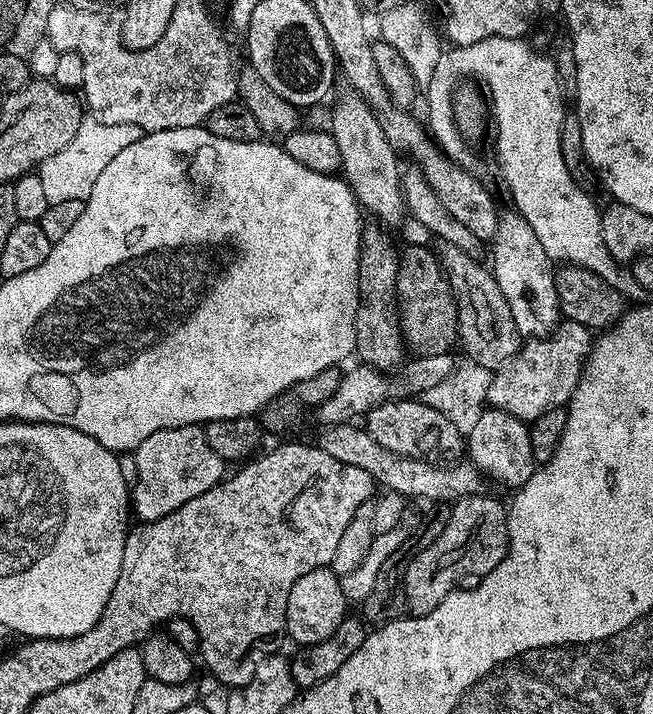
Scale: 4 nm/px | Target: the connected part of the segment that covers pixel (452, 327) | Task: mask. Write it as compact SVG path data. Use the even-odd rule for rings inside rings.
M405 247L400 257L396 303L400 305L400 325L409 349L421 356L452 352L458 340L458 310L452 287L439 255L431 247Z

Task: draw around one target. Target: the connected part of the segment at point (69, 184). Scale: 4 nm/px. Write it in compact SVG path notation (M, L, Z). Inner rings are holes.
M95 118L81 119L78 130L58 154L43 160L38 165L38 175L42 178L42 186L46 193L46 202L57 204L58 202L85 201L94 190L94 182L98 182L98 174L106 170L108 163L112 161L121 150L126 150L138 138L146 135L138 126L114 126Z

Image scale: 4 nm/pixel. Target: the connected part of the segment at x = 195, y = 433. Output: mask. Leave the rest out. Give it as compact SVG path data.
M194 424L150 434L150 438L146 438L146 442L134 450L134 455L138 462L138 478L130 488L130 508L144 522L166 518L166 514L190 502L190 498L206 494L206 490L213 488L226 476L226 462L218 458L214 450L210 450L203 427Z

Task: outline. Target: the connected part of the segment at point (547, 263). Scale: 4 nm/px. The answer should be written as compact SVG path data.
M508 210L498 222L498 234L490 242L492 248L492 277L498 282L498 290L510 306L510 314L514 318L514 326L524 338L547 338L561 323L560 299L556 289L556 272L554 261L542 250L542 242L538 242L534 232L519 212Z

